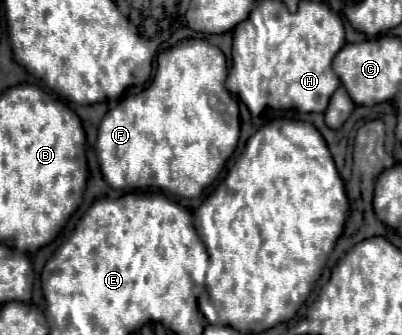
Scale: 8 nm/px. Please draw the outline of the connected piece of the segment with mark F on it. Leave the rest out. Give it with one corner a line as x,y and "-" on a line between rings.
185,39
161,51
153,81
141,93
125,97
99,125
95,151
105,181
123,191
157,187
177,197
199,197
217,179
239,141
239,107
225,89
225,79
227,59
223,51
203,39

